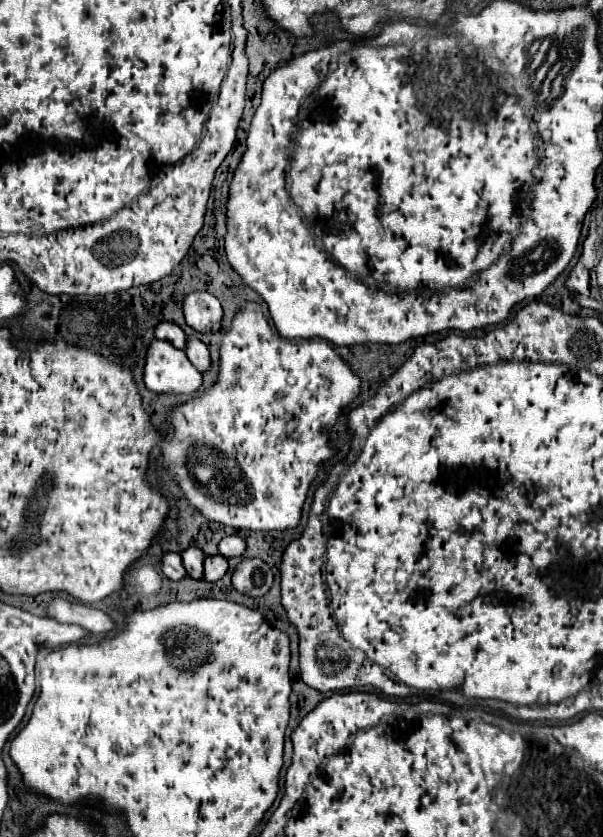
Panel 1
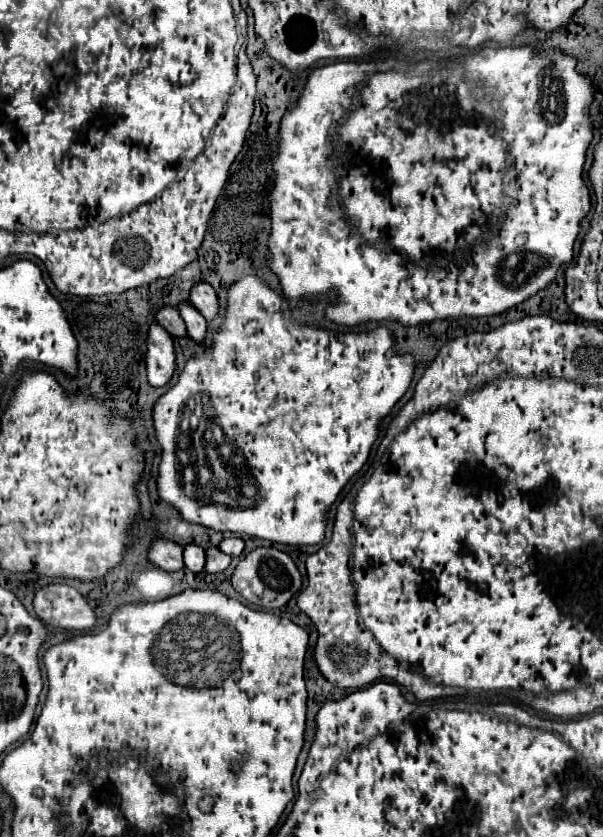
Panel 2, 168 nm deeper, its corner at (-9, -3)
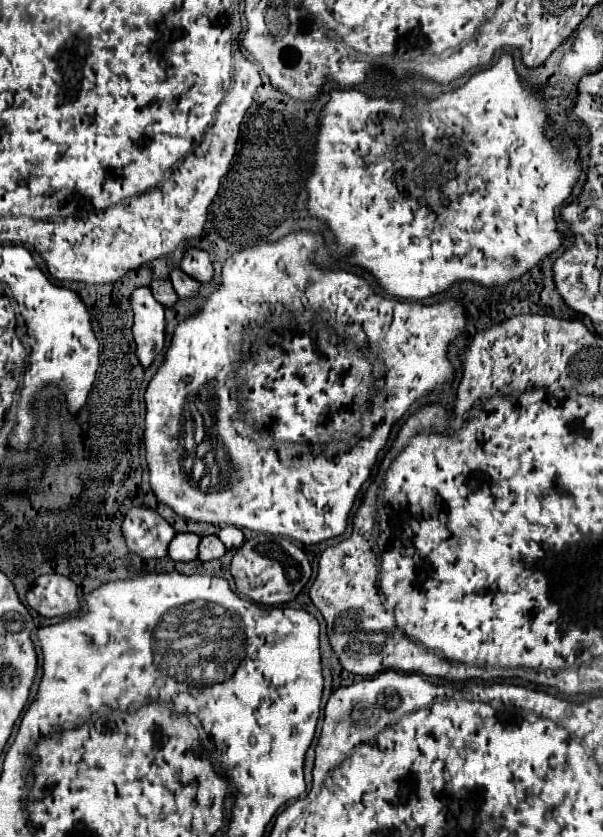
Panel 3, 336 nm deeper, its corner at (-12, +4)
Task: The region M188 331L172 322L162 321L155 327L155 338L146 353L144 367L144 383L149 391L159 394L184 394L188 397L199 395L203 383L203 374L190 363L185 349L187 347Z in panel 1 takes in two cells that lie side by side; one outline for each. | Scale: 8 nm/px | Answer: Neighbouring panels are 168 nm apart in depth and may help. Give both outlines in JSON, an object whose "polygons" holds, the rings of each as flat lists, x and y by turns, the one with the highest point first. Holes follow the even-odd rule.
{"polygons":[[[162,321,155,327,155,339,167,341,180,351,185,351,188,335,188,331,182,330,180,326,172,322]],[[153,338,146,353,144,383,149,391,159,394,199,395,203,374,190,363,185,351,167,341]]]}

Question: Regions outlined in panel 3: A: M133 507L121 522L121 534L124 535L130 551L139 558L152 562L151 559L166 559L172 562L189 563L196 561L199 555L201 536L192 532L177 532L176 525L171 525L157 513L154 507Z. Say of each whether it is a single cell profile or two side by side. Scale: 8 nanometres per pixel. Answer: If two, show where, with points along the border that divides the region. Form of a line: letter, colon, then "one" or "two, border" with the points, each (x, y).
A: two, border (177, 532), (167, 546), (168, 558)

